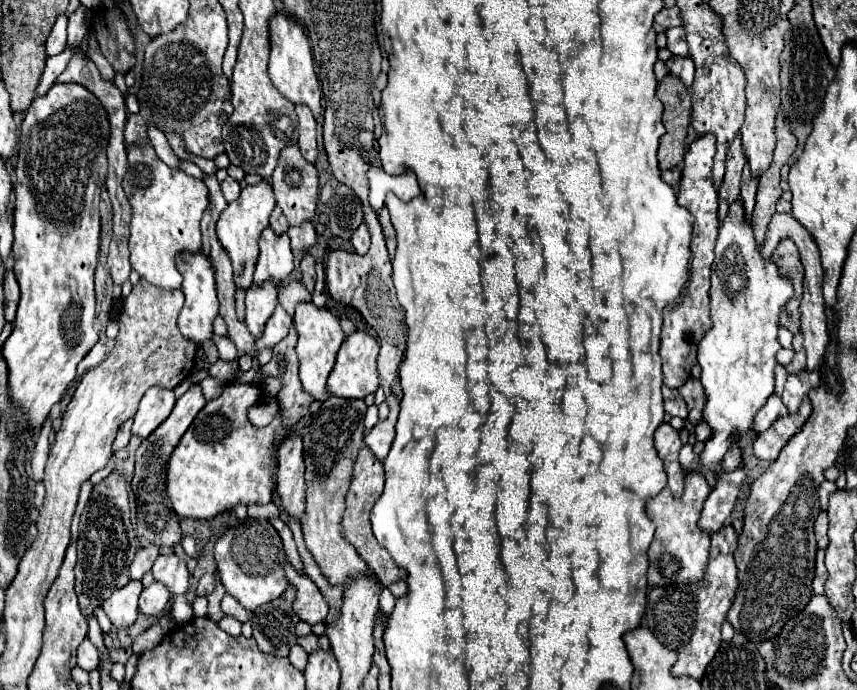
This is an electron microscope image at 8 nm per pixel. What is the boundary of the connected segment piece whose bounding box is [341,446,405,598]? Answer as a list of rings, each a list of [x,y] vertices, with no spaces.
[[[363,446],[353,464],[353,478],[351,478],[351,486],[345,494],[345,512],[343,512],[341,526],[343,526],[343,536],[347,538],[347,542],[351,542],[355,546],[357,554],[367,562],[367,566],[373,570],[373,574],[377,574],[377,578],[393,592],[393,596],[399,598],[405,594],[405,570],[401,570],[393,562],[389,552],[379,546],[379,542],[375,540],[375,536],[371,532],[371,522],[369,522],[369,512],[371,512],[375,500],[381,496],[383,484],[385,484],[383,464],[377,458],[373,458],[373,452],[367,446]]]

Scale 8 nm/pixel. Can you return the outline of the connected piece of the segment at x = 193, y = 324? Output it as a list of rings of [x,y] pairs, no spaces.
[[[181,252],[175,258],[177,270],[183,274],[183,294],[185,304],[179,314],[179,330],[183,336],[193,340],[195,344],[201,344],[203,340],[209,340],[213,336],[213,320],[219,314],[219,300],[217,300],[217,286],[215,286],[215,270],[209,260],[205,260],[203,252]]]

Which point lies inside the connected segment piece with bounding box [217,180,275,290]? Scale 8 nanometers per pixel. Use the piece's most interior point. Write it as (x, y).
(240, 225)

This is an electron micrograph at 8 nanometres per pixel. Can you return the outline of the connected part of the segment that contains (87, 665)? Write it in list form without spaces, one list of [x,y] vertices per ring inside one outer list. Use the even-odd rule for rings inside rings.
[[[85,638],[81,642],[77,654],[79,654],[79,668],[83,668],[87,672],[91,672],[99,662],[99,650],[93,646],[93,642],[89,638]]]

